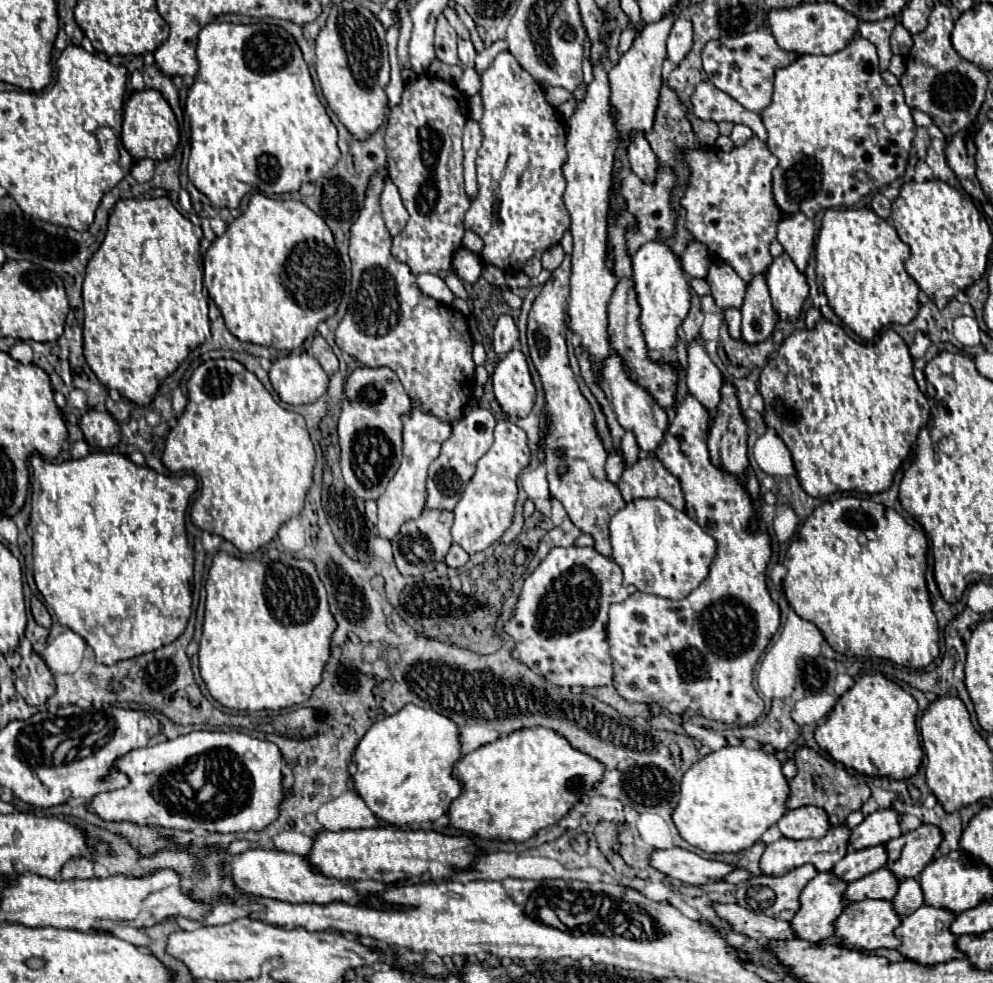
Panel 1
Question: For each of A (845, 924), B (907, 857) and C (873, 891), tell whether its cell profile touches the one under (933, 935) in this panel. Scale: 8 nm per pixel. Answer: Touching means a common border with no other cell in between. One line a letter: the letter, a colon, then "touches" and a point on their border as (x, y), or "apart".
A: touches (894, 933)
B: apart
C: apart

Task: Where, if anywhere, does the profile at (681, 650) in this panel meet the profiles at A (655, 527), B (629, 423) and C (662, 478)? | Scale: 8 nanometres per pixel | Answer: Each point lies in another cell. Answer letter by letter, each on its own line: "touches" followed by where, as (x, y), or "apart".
A: touches (709, 566)
B: touches (663, 438)
C: touches (674, 476)

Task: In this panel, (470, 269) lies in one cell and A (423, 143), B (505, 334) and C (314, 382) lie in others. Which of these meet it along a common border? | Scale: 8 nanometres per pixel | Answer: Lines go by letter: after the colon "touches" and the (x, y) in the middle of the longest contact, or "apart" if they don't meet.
A: touches (453, 256)
B: apart
C: apart

